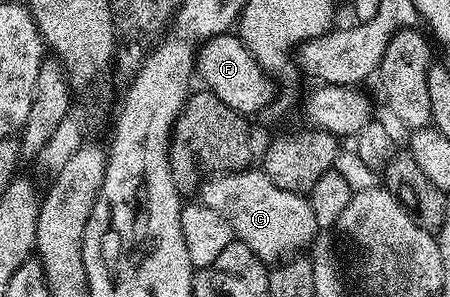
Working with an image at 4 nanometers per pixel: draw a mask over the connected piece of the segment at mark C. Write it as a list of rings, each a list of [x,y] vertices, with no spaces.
[[[247,167],[237,173],[219,173],[211,175],[200,186],[201,204],[212,207],[216,215],[223,216],[224,220],[232,227],[235,238],[242,241],[254,252],[261,261],[278,263],[311,244],[319,236],[320,230],[316,223],[316,215],[312,215],[309,200],[301,193],[284,191],[268,179],[268,175],[258,167]]]

